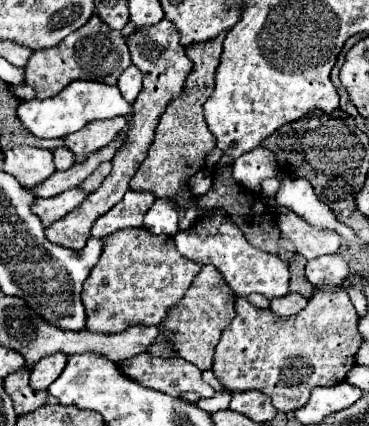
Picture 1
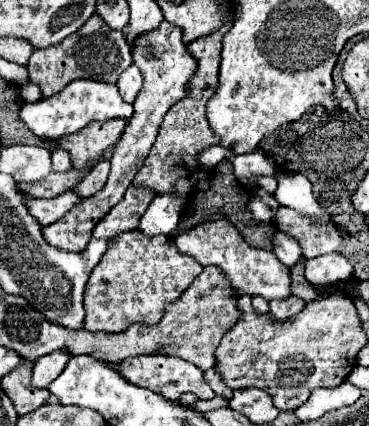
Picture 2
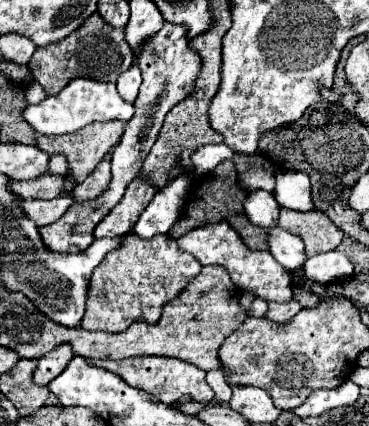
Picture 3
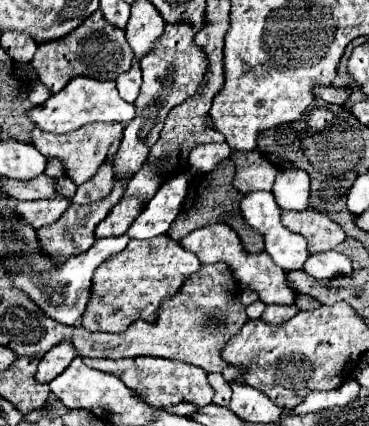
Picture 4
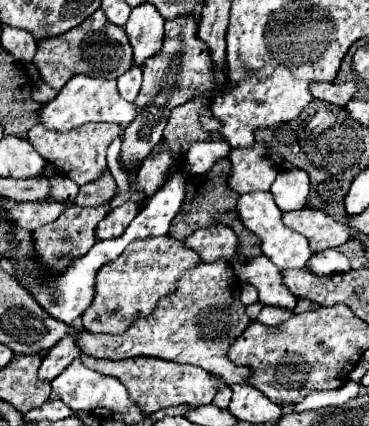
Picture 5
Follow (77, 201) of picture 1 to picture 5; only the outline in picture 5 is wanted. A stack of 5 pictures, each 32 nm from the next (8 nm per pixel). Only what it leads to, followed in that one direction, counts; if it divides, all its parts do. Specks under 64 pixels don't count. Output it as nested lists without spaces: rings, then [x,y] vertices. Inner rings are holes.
[[[20,202],[6,212],[6,220],[12,220],[18,228],[28,228],[28,232],[54,222],[66,204],[62,202]]]

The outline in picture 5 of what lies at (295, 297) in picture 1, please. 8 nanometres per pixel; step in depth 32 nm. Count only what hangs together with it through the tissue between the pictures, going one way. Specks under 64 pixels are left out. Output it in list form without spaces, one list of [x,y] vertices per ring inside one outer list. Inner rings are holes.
[[[264,306],[256,320],[258,320],[260,324],[266,324],[266,326],[278,326],[278,324],[284,324],[290,316],[292,316],[292,312],[288,312],[288,310],[284,310],[284,308]]]

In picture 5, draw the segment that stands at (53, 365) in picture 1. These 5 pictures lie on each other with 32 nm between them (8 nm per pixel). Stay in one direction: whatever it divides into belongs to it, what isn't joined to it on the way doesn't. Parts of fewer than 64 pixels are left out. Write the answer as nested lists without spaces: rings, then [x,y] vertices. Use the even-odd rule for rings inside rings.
[[[64,336],[56,346],[48,350],[48,354],[42,360],[42,366],[38,370],[38,376],[42,380],[54,380],[74,358],[80,356],[80,348],[76,344],[76,336]]]

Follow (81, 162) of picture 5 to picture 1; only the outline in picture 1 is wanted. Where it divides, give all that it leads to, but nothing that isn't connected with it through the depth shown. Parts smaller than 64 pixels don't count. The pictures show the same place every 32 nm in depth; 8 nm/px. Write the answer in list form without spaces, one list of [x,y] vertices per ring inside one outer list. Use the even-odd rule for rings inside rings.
[[[124,116],[86,124],[80,132],[68,134],[64,138],[64,148],[68,148],[74,154],[76,162],[84,162],[90,154],[112,144],[118,138],[118,134],[124,130],[124,126],[126,126]]]

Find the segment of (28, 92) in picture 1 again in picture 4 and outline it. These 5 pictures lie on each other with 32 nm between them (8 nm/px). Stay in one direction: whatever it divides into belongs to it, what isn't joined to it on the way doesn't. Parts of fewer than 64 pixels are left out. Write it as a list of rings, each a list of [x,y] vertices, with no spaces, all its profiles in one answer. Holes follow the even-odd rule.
[[[39,81],[30,89],[28,99],[35,105],[43,104],[48,98],[52,96],[50,90]]]

